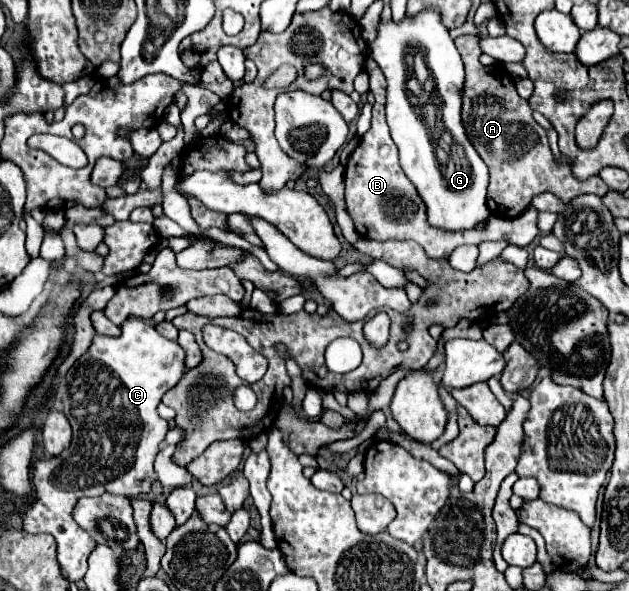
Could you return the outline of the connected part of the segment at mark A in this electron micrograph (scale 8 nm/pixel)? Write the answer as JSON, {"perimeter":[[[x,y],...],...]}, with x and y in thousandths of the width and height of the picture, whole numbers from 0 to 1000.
{"perimeter":[[[733,59],[727,63],[727,83],[736,96],[736,107],[739,107],[739,151],[736,151],[736,208],[742,215],[742,225],[749,228],[749,239],[755,242],[755,252],[762,255],[765,269],[774,276],[777,283],[777,296],[781,296],[781,306],[777,306],[777,320],[774,320],[774,350],[781,357],[781,364],[790,364],[790,367],[800,367],[800,371],[819,371],[825,367],[844,343],[844,337],[863,323],[873,323],[879,330],[886,330],[895,343],[905,343],[911,333],[917,330],[927,330],[927,327],[946,327],[952,333],[959,333],[968,316],[959,310],[959,303],[952,296],[946,299],[936,299],[933,306],[921,306],[911,289],[908,289],[908,272],[892,262],[889,269],[879,266],[876,259],[876,249],[870,242],[870,222],[847,201],[847,188],[841,181],[841,171],[838,168],[828,168],[822,151],[819,151],[819,140],[816,140],[816,130],[809,127],[809,120],[797,110],[787,110],[784,117],[774,117],[762,107],[762,66],[755,59]]]}

